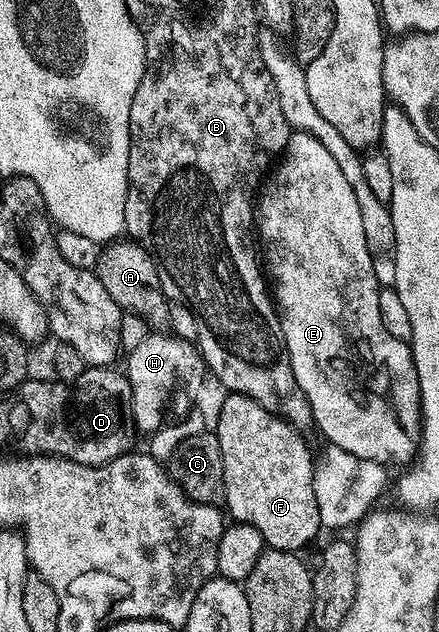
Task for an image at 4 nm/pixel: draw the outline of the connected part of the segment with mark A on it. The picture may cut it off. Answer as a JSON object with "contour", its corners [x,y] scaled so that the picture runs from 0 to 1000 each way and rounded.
{"contour":[[[262,380],[223,403],[219,432],[228,449],[246,456],[246,468],[264,475],[264,481],[285,495],[319,500],[335,517],[378,519],[387,514],[390,479],[369,459],[360,426],[351,410],[323,389],[303,380]]]}

